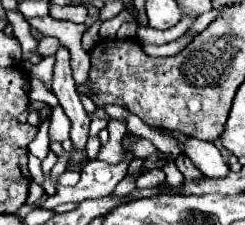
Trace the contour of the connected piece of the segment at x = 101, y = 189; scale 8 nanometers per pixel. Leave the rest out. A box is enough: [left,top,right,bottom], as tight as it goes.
[38,148,134,208]

